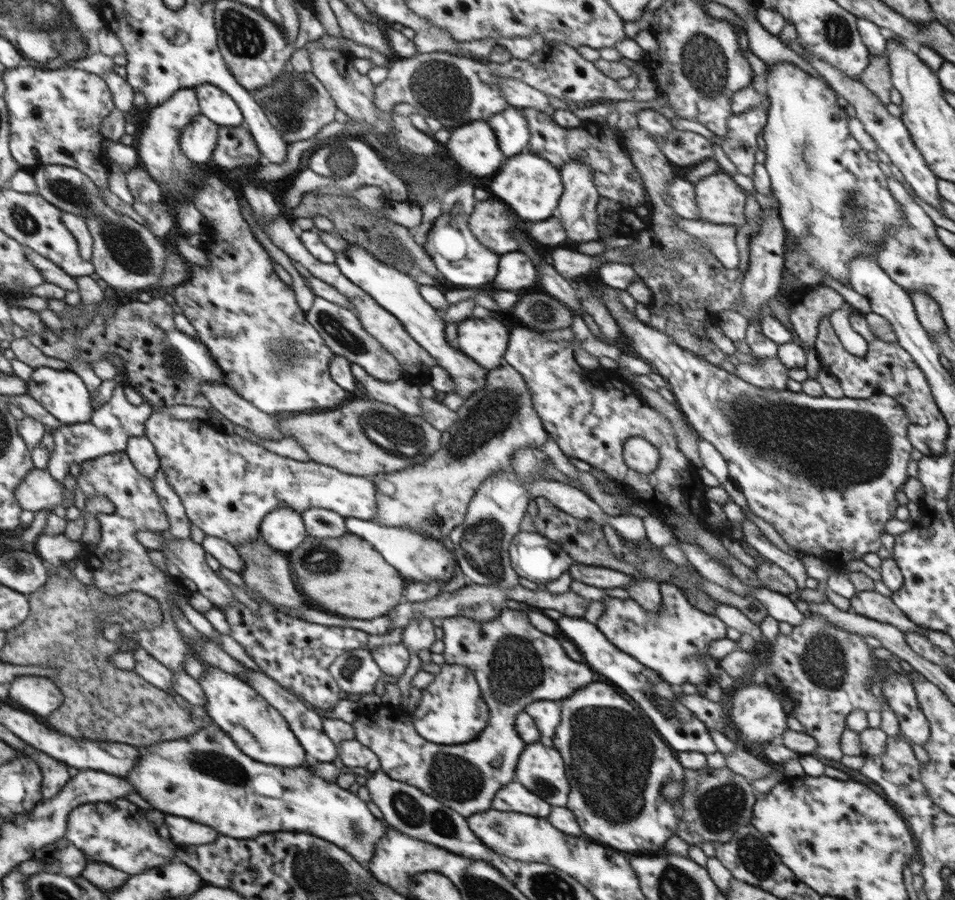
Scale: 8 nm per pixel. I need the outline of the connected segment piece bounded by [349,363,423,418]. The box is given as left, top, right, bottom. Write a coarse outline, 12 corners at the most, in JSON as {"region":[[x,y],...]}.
{"region":[[350,363],[370,398],[421,416],[418,385],[406,378],[386,382]]}

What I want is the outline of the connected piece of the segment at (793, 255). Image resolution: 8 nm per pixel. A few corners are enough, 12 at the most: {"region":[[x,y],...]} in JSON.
{"region":[[766,66],[796,304],[905,218],[826,82]]}

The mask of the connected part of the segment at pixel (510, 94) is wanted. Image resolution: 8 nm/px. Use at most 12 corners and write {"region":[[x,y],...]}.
{"region":[[499,78],[497,86],[511,106],[544,111],[543,92],[522,80]]}

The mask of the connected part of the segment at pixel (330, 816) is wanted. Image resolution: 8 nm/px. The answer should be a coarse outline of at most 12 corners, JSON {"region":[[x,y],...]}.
{"region":[[214,722],[140,749],[154,809],[220,835],[296,830],[366,864],[388,824]]}

